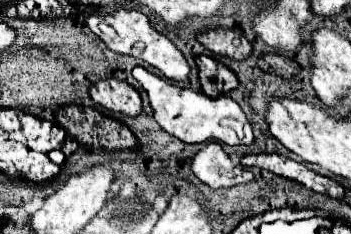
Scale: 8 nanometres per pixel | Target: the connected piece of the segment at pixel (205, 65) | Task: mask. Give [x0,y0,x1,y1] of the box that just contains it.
[195,55,237,97]

